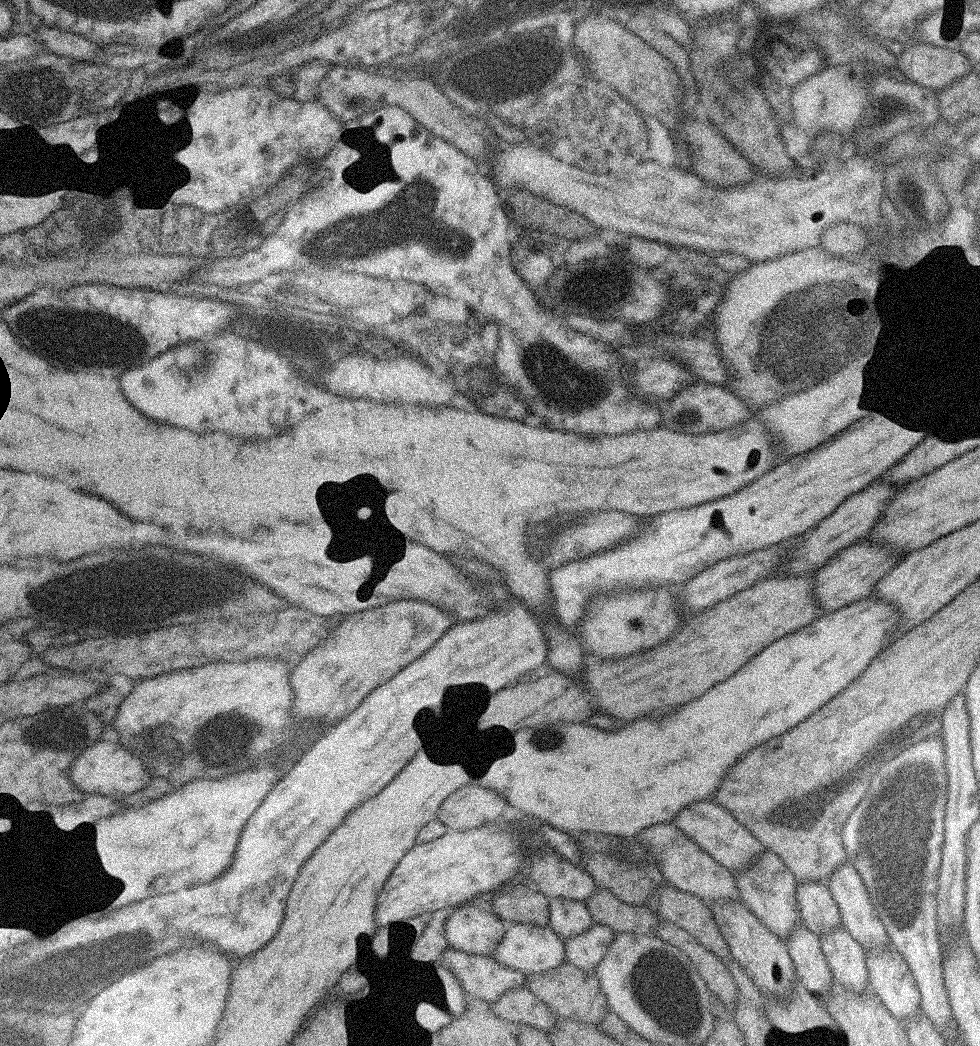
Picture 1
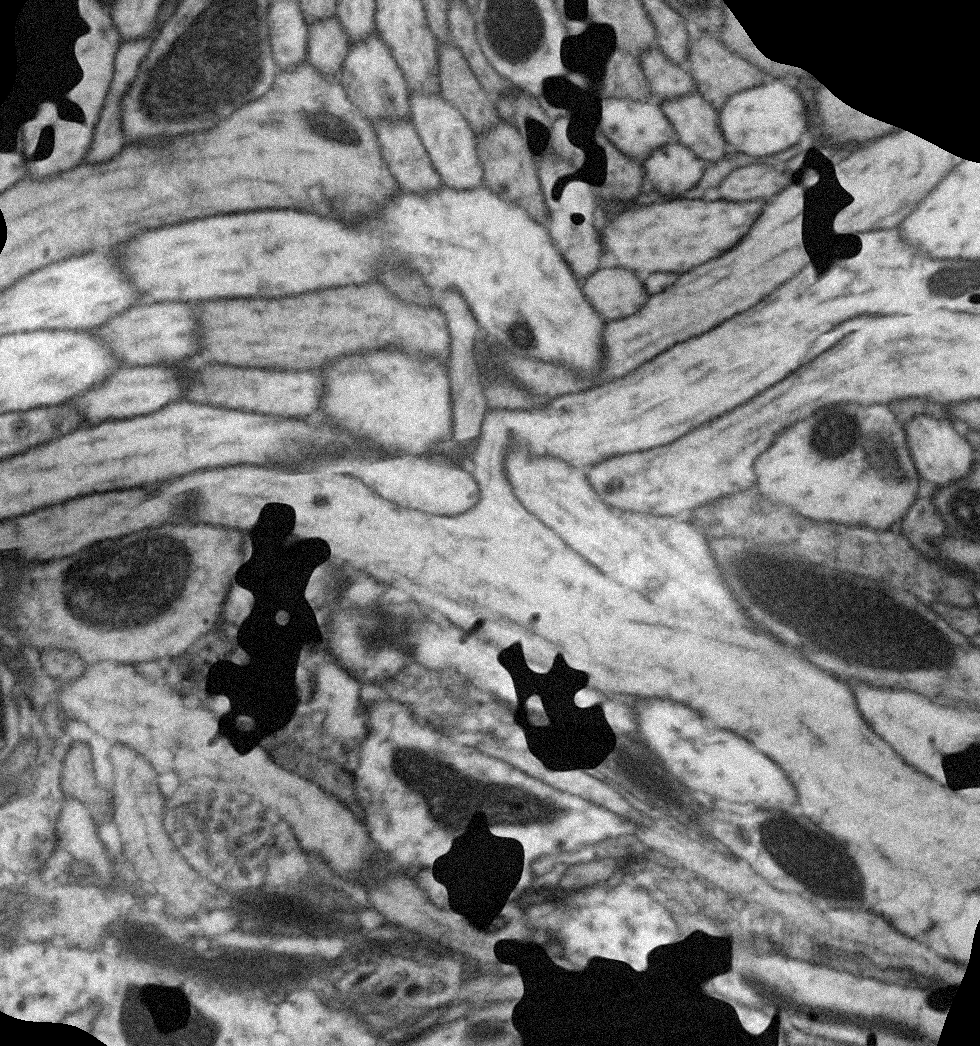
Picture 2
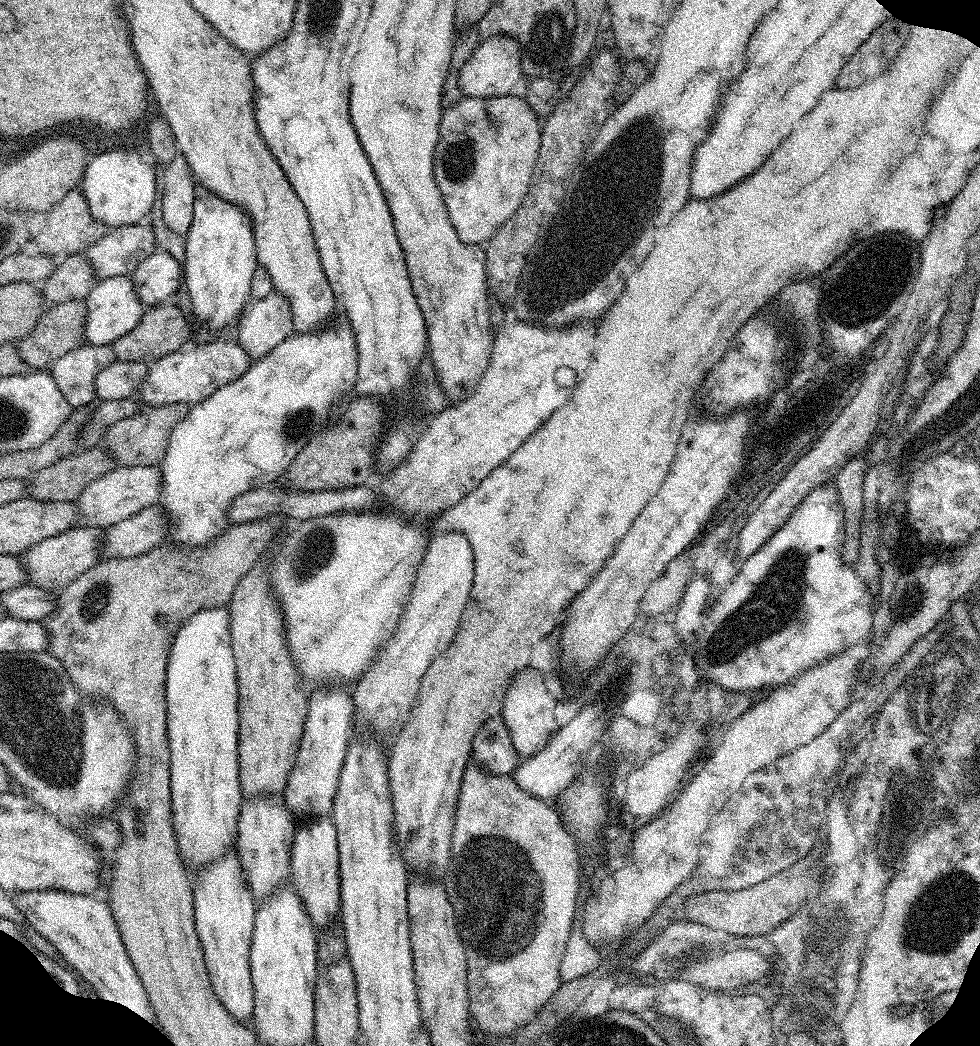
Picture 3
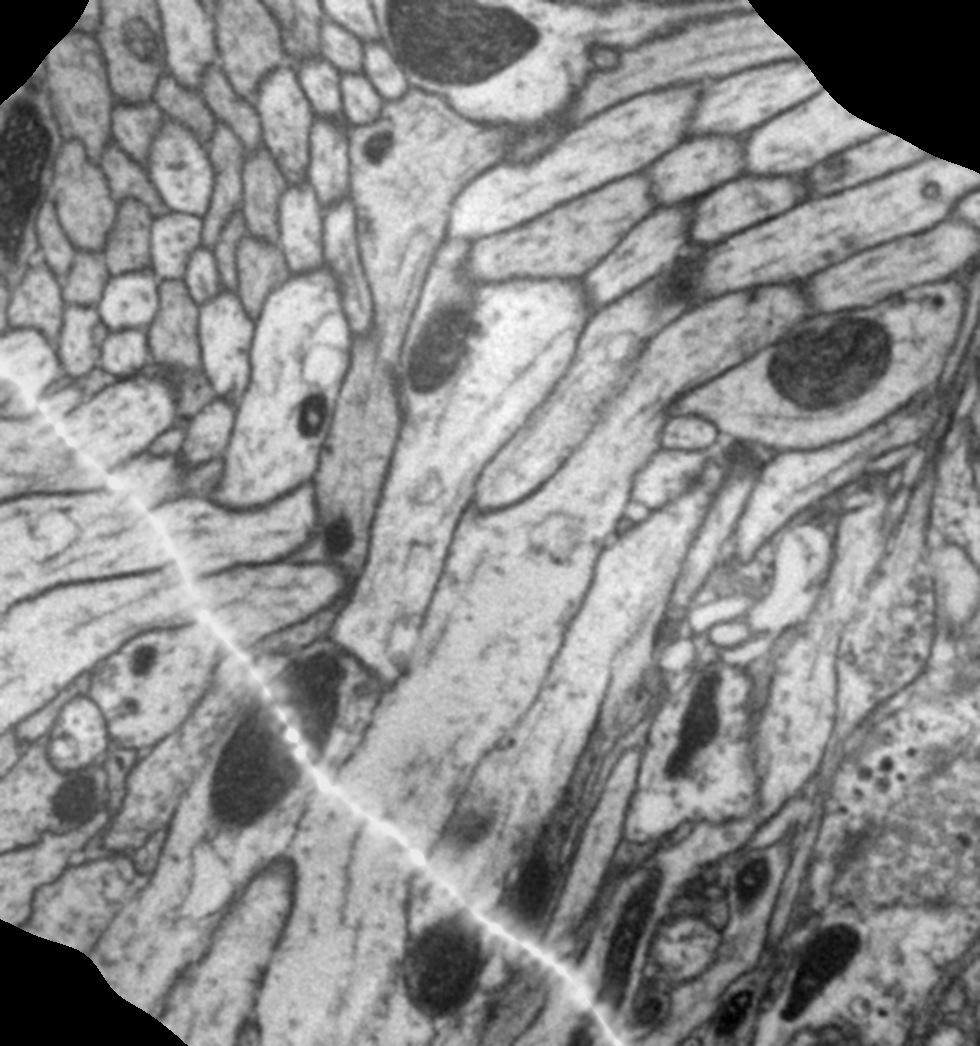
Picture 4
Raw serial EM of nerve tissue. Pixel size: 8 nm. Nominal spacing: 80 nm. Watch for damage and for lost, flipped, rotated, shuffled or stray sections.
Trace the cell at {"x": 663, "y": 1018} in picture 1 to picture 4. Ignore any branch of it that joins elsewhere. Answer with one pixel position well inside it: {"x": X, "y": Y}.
{"x": 180, "y": 169}

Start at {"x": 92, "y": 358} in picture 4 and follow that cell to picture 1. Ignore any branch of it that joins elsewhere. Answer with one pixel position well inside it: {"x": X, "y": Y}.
{"x": 482, "y": 976}

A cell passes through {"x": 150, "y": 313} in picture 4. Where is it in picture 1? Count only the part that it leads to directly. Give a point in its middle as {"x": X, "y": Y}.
{"x": 534, "y": 950}

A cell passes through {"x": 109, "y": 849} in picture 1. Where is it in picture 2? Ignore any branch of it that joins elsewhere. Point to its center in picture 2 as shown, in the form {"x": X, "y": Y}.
{"x": 895, "y": 351}

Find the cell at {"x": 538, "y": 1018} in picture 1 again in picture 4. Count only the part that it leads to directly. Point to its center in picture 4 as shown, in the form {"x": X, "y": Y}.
{"x": 87, "y": 277}

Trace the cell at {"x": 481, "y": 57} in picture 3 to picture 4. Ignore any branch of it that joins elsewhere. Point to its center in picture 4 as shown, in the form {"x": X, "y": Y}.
{"x": 78, "y": 737}

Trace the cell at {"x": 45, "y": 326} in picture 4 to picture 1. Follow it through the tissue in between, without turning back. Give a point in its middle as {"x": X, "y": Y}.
{"x": 478, "y": 1031}

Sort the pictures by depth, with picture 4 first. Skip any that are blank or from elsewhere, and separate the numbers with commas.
4, 3, 2, 1

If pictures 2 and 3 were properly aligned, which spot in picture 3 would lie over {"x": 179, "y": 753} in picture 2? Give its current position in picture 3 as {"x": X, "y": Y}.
{"x": 676, "y": 860}

